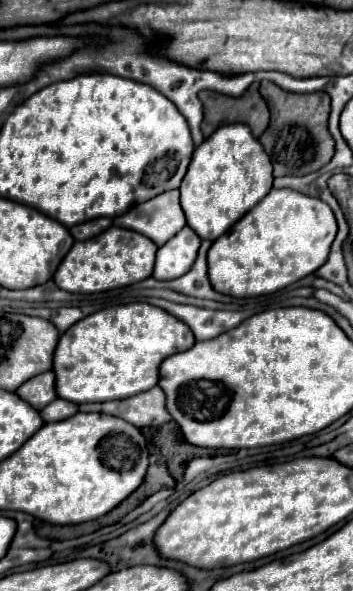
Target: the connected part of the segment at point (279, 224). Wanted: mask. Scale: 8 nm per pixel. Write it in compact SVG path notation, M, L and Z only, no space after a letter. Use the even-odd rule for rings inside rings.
M272 189L254 209L250 209L228 233L216 239L208 251L208 277L218 293L232 297L258 297L284 289L298 279L314 273L328 259L330 245L336 237L336 219L332 209L304 193L294 189Z

